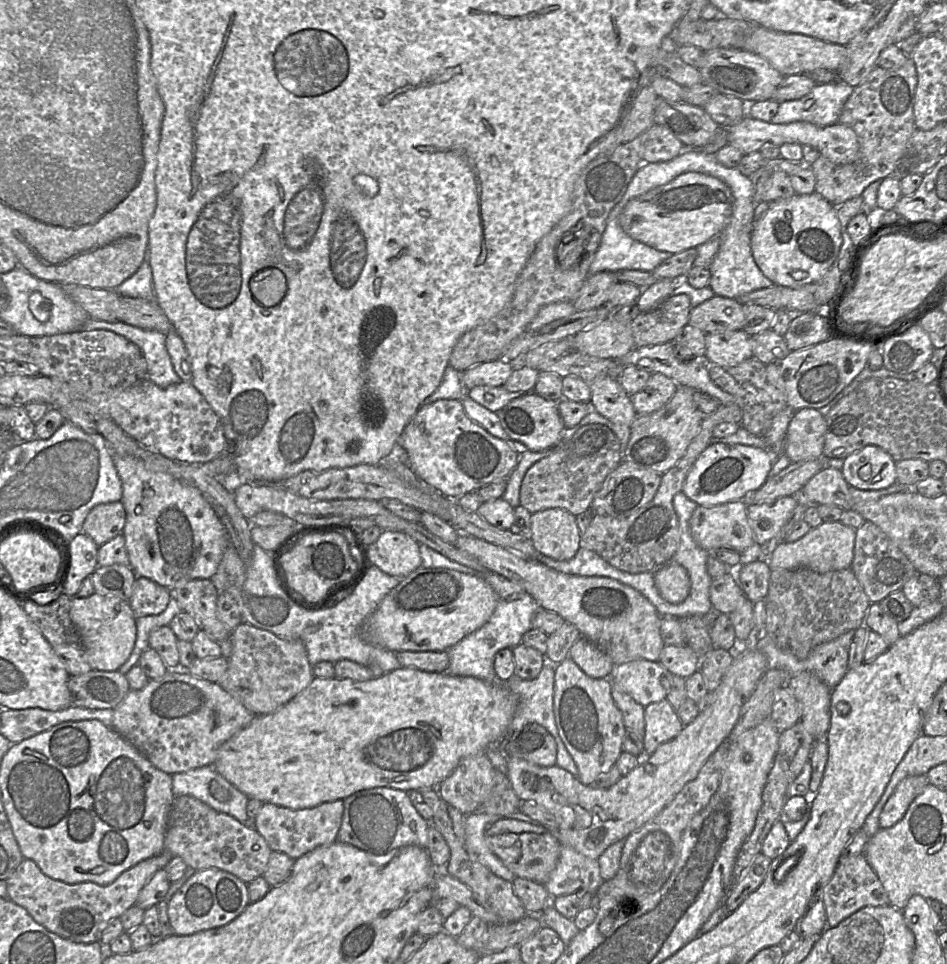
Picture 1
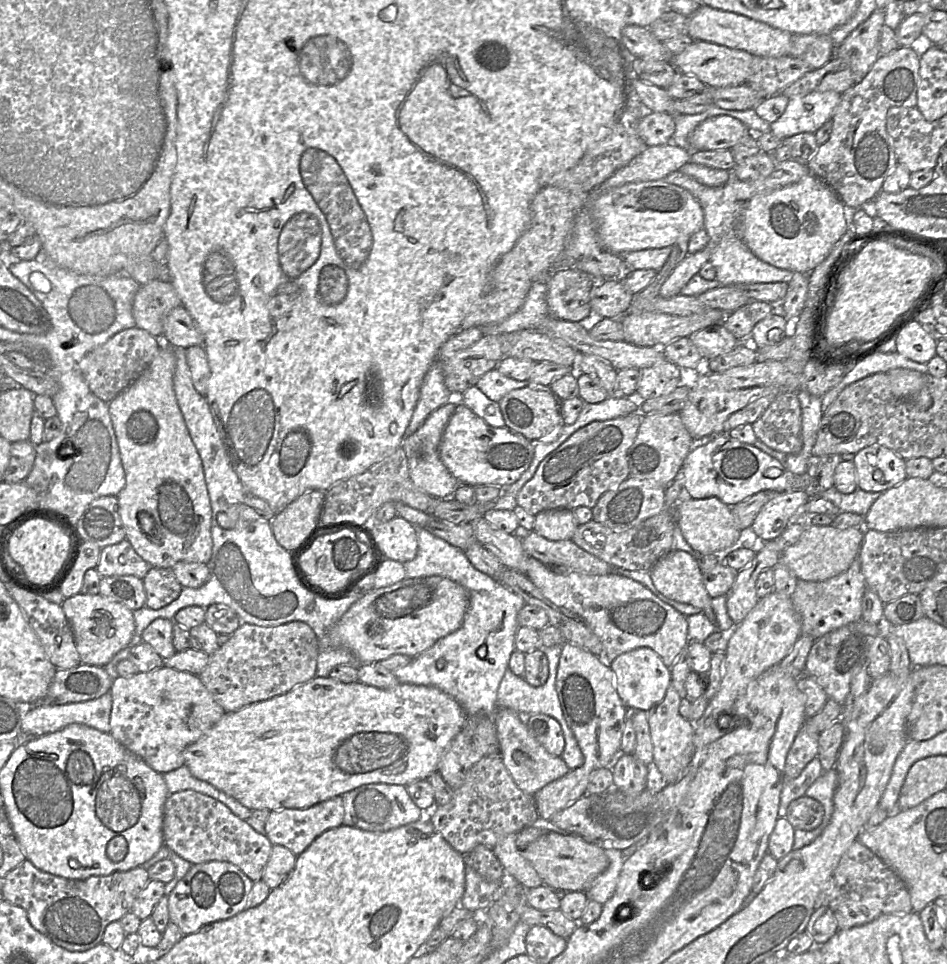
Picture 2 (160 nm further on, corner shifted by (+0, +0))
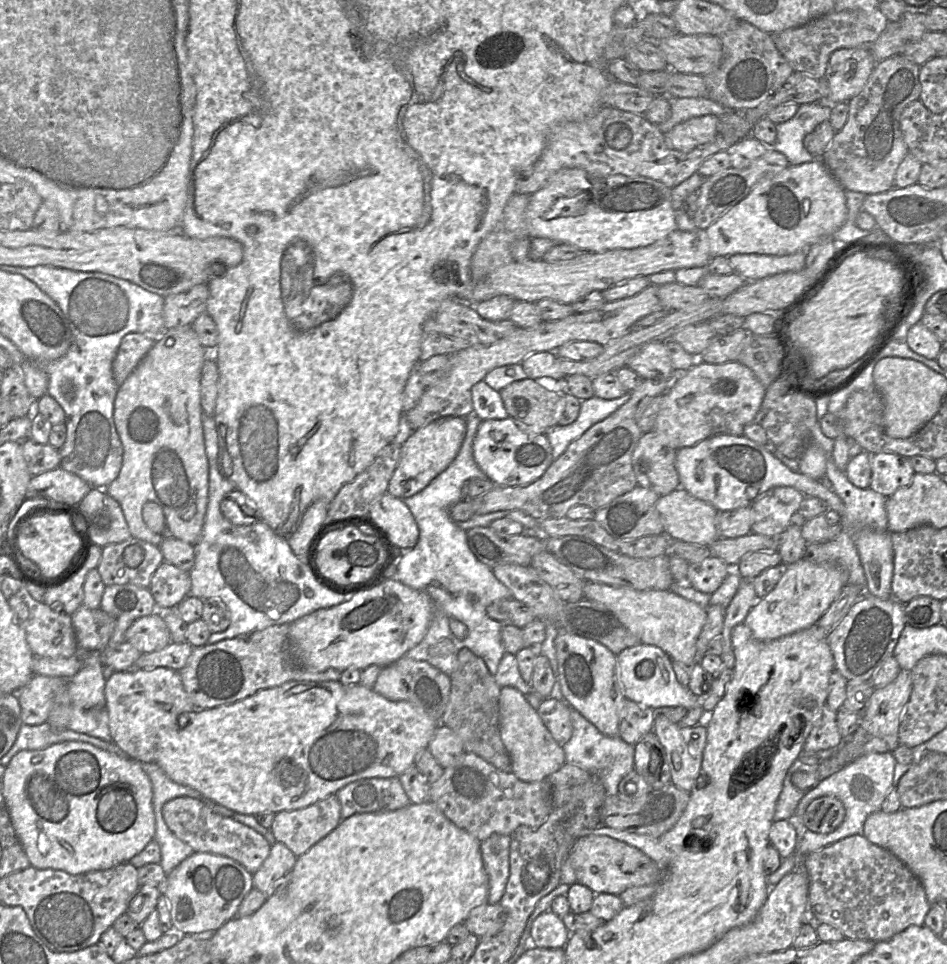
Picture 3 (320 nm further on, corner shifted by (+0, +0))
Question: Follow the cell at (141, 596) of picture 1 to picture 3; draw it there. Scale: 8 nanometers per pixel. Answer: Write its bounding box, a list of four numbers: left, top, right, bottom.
[149,562,190,611]

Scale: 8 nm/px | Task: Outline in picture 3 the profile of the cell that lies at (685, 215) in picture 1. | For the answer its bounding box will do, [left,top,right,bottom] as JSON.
[526,168,677,252]

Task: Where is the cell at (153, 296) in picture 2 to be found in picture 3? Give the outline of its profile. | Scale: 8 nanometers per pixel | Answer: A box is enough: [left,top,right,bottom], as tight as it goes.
[163,284,209,329]

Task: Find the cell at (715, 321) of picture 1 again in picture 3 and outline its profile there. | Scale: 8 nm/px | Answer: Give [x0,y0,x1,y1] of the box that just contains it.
[405,284,663,430]

